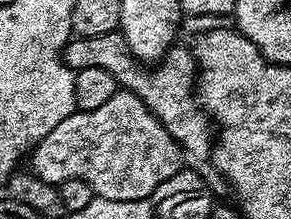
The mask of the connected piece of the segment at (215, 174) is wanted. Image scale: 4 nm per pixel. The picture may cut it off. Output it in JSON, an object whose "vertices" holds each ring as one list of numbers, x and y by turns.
{"vertices":[[118,32,95,38,97,42,93,42,93,46,97,46,97,50,93,50,93,54,97,54,97,62,101,62,101,68,115,76,118,87,138,94,145,101,145,107,165,125,173,141,181,147,184,165,194,170,209,185,210,190,220,191,223,179,213,164,215,134,211,129,211,119,195,93,199,71,192,49,188,45,175,44,167,51,160,65,156,68,146,68,126,47,124,34]]}

